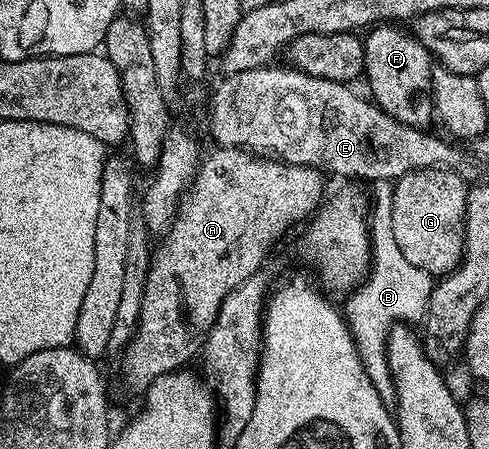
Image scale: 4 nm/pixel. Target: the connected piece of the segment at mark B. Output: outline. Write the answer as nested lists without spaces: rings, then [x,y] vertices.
[[[391,181],[374,182],[371,190],[369,235],[371,236],[372,262],[364,281],[348,296],[345,318],[352,332],[360,361],[374,384],[384,406],[396,412],[398,395],[391,375],[386,339],[396,324],[417,323],[424,320],[433,290],[432,274],[408,262],[395,240],[392,226],[393,185]]]

